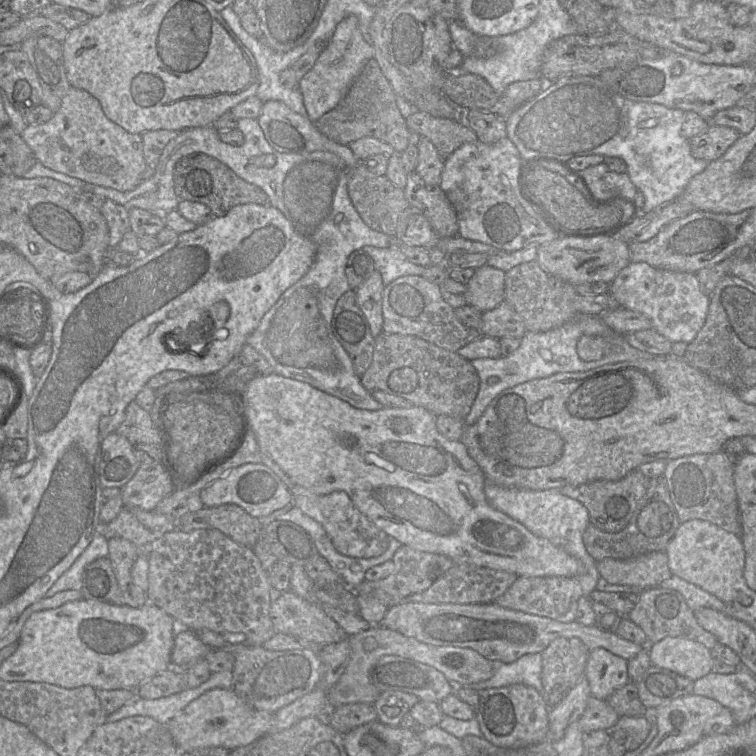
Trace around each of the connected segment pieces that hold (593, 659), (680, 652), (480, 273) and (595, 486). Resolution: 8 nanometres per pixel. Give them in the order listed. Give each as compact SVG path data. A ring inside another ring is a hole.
M591 650L585 670L591 695L600 700L607 700L616 689L629 683L627 665L628 660L608 650Z
M666 637L648 646L652 665L693 681L712 672L713 654L701 643L682 637Z
M489 265L478 269L467 284L467 305L487 312L505 301L506 273Z
M639 469L631 470L622 479L611 481L599 479L579 486L563 486L560 492L581 502L588 510L590 523L606 532L624 529L646 495L650 478Z

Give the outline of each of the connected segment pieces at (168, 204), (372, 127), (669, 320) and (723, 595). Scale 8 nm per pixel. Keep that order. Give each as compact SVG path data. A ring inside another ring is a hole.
M241 118L238 120L237 129L244 134L244 143L240 146L232 146L221 141L218 130L213 126L189 128L180 131L165 146L155 173L131 191L123 192L87 184L80 179L51 170L39 161L24 174L23 178L51 178L73 188L91 192L102 199L110 199L128 210L141 208L153 214L166 214L169 211L176 210L181 201L174 189L174 169L177 162L192 153L205 153L220 160L238 176L260 187L268 195L271 206L280 210L290 221L293 228L299 234L314 242L317 248L314 262L309 271L289 287L275 305L268 310L262 317L258 327L247 337L246 344L252 346L267 360L274 369L274 373L306 382L319 390L348 402L355 408L372 411L381 409L382 404L376 401L372 393L362 385L361 378L355 373L351 357L333 332L333 315L336 304L339 298L351 289L346 276L348 258L355 250L364 249L373 259L376 270L381 273L384 287L402 276L422 276L425 272L425 266L412 263L400 249L400 244L395 242L395 236L374 230L365 222L353 205L348 193L346 169L351 166L347 166L340 157L328 151L314 151L305 154L280 152L268 142L258 119ZM261 154L274 155L276 157L275 165L272 167L257 165L257 160Z
M375 58L370 59L366 63L347 95L334 109L319 118L316 121L316 126L322 134L339 144L349 145L363 137L373 137L392 145L397 154L402 154L407 149L411 135L411 131L406 123L406 118L403 117L397 106L397 94L383 74Z
M631 262L628 266L623 268L620 271L620 273L616 276L616 278L612 281L610 285L609 294L617 302L618 306L632 310L632 311L640 312L646 315L652 322L652 328L673 343L685 342L689 344L696 338L696 336L698 335L698 333L700 332L700 330L705 324L708 308L709 308L709 302L710 302L710 297L705 295L701 291L700 284L696 277L696 274L689 273L689 272L674 272L669 270L658 269L645 262L636 262L636 263Z
M693 519L679 525L665 552L673 575L724 602L736 599L735 584L743 577L745 567L745 551L740 535L729 533L709 521Z

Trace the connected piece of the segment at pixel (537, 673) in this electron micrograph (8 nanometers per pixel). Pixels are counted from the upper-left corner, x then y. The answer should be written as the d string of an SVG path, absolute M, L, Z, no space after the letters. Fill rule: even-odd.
M541 653L526 654L512 663L497 664L497 668L491 678L471 685L464 685L464 687L469 687L481 692L490 688L505 687L512 684L524 684L544 694L541 672Z

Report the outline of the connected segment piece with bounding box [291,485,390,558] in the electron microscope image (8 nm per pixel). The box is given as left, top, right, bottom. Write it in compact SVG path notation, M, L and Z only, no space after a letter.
M294 485L291 492L295 506L323 526L339 553L353 558L373 558L388 548L390 536L369 521L344 491L318 495L303 486Z

